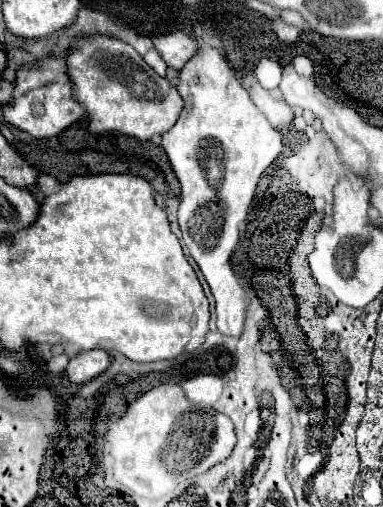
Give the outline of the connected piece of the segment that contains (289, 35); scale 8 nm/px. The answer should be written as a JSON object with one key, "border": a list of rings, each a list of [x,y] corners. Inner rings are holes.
{"border":[[[274,18],[274,20],[272,20],[272,30],[276,32],[276,36],[278,36],[282,42],[294,42],[294,40],[298,38],[298,28],[284,24],[280,18]]]}

